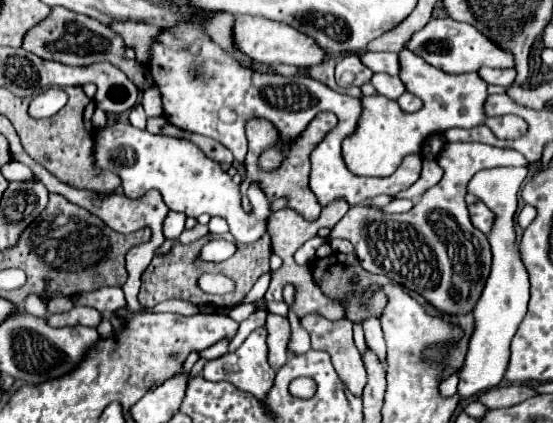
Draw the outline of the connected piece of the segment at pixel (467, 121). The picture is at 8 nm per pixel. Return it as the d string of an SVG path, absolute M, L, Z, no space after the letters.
M407 47L399 51L401 61L401 79L409 93L423 99L423 109L417 113L405 113L395 101L389 101L387 97L373 95L373 97L361 97L363 103L363 115L357 125L357 131L342 142L342 156L355 175L363 177L387 177L391 175L401 159L407 153L421 153L421 147L427 139L427 135L447 131L451 127L471 128L480 124L487 125L499 139L516 139L527 131L527 123L515 115L500 117L485 117L483 106L488 97L487 83L477 73L461 73L451 75L445 73L429 63L425 59L419 59L419 55L413 55Z

